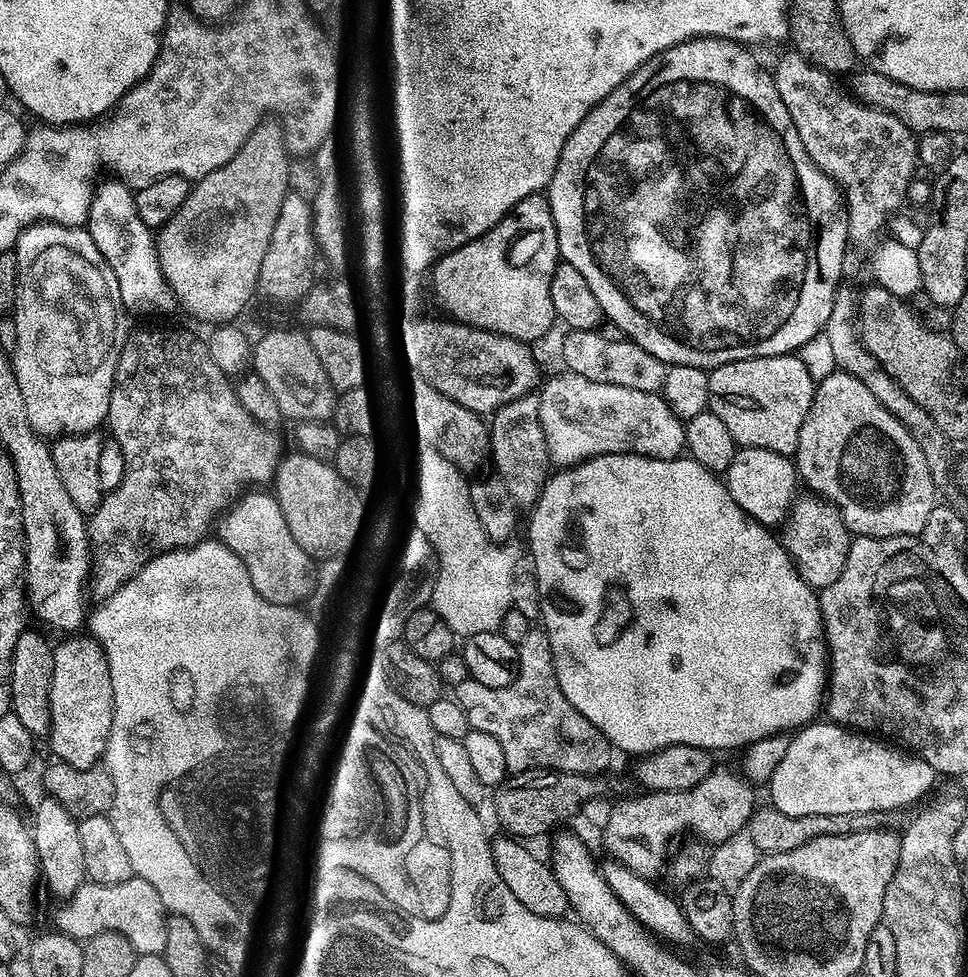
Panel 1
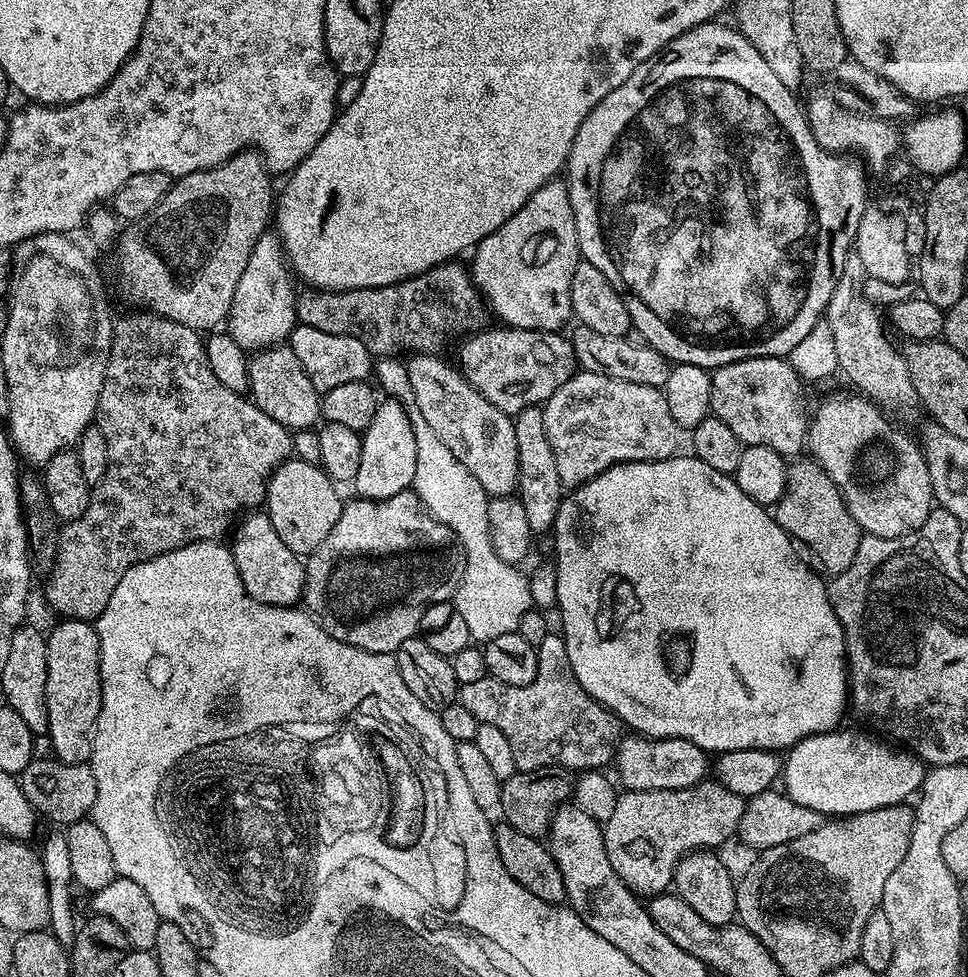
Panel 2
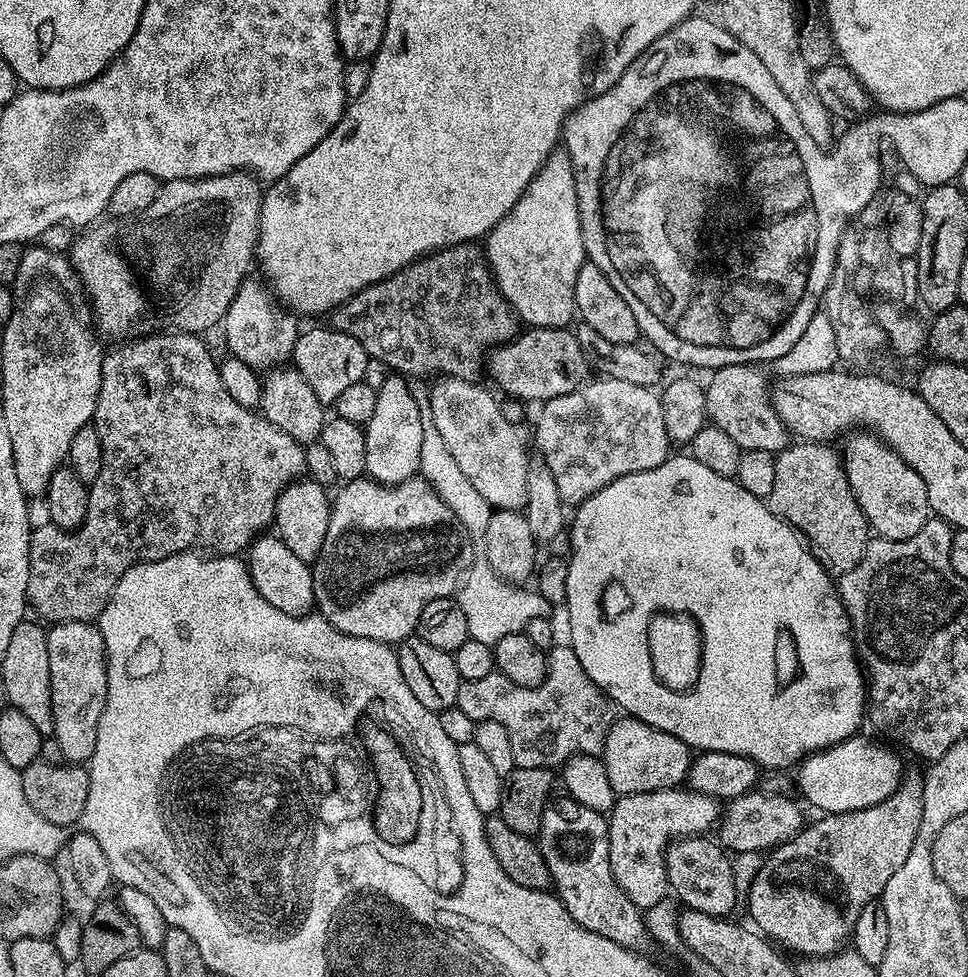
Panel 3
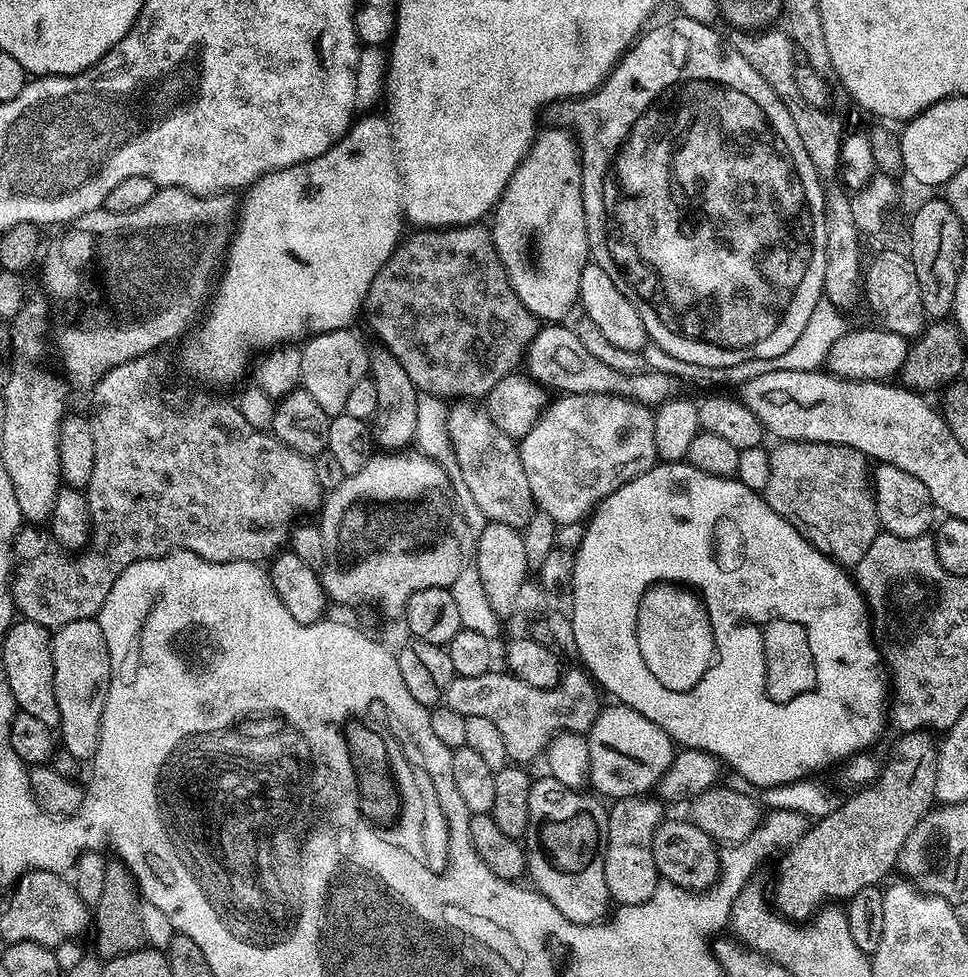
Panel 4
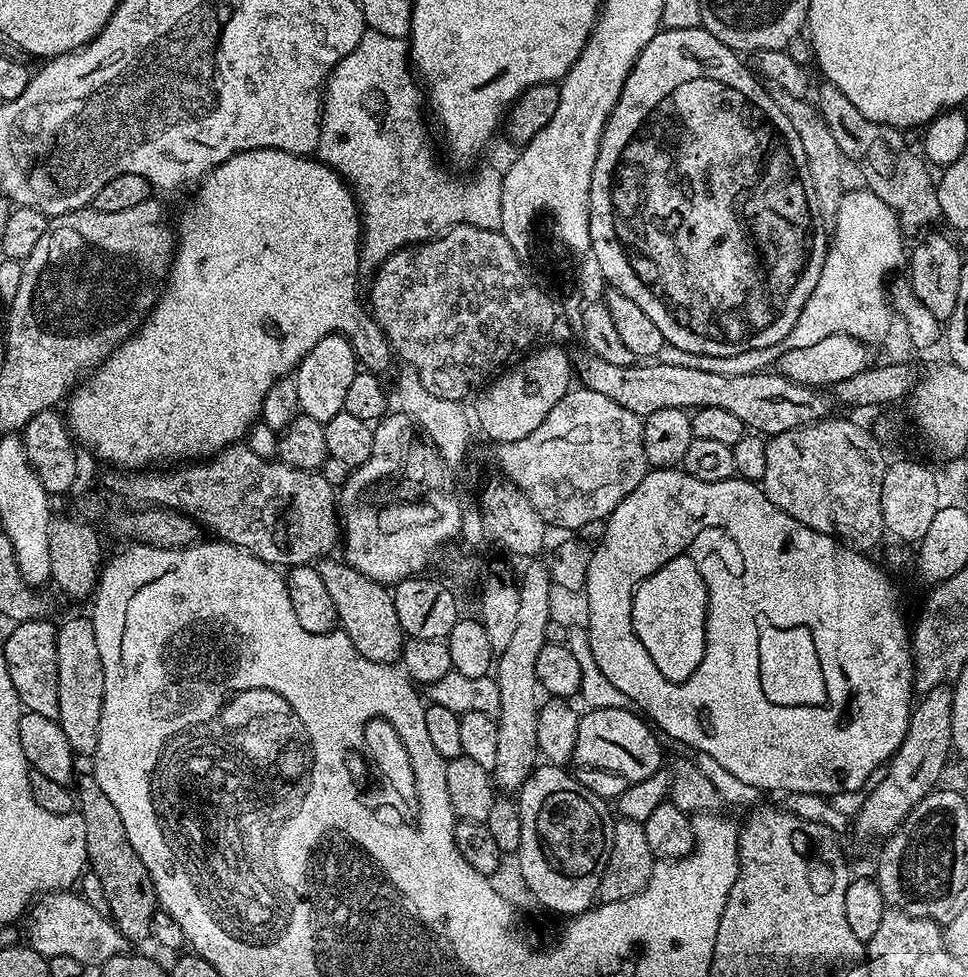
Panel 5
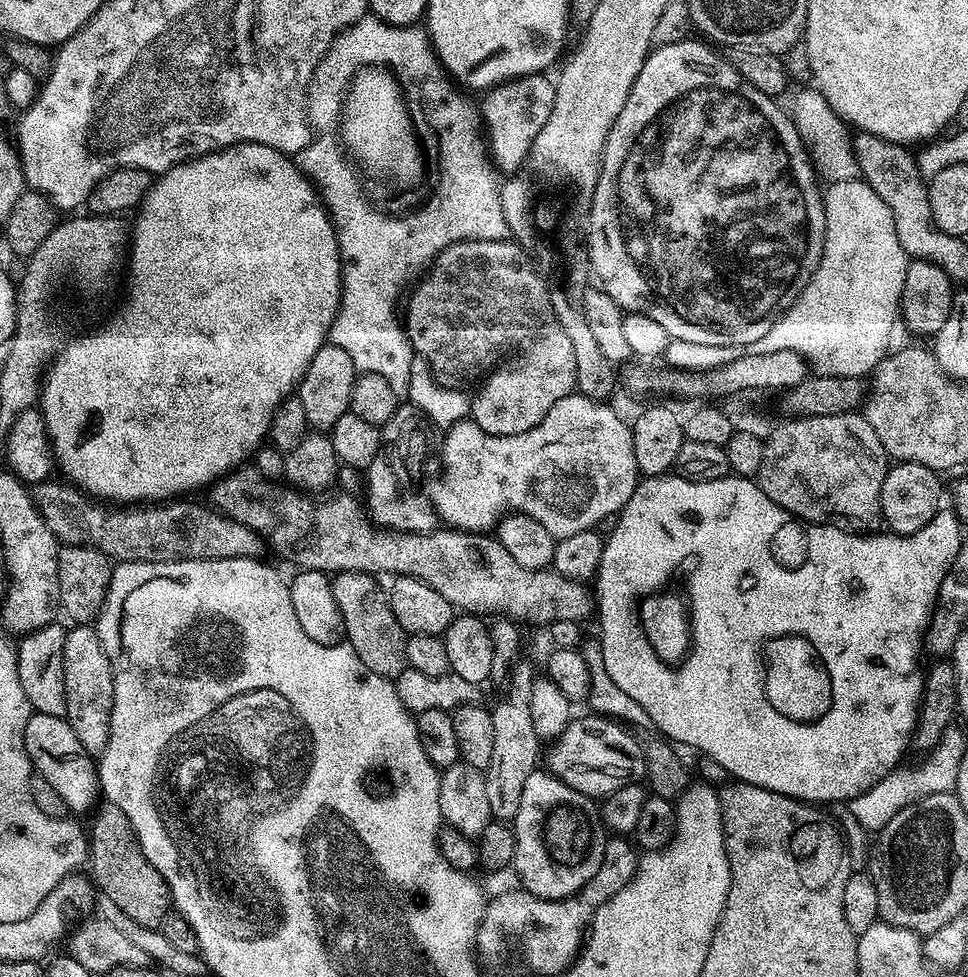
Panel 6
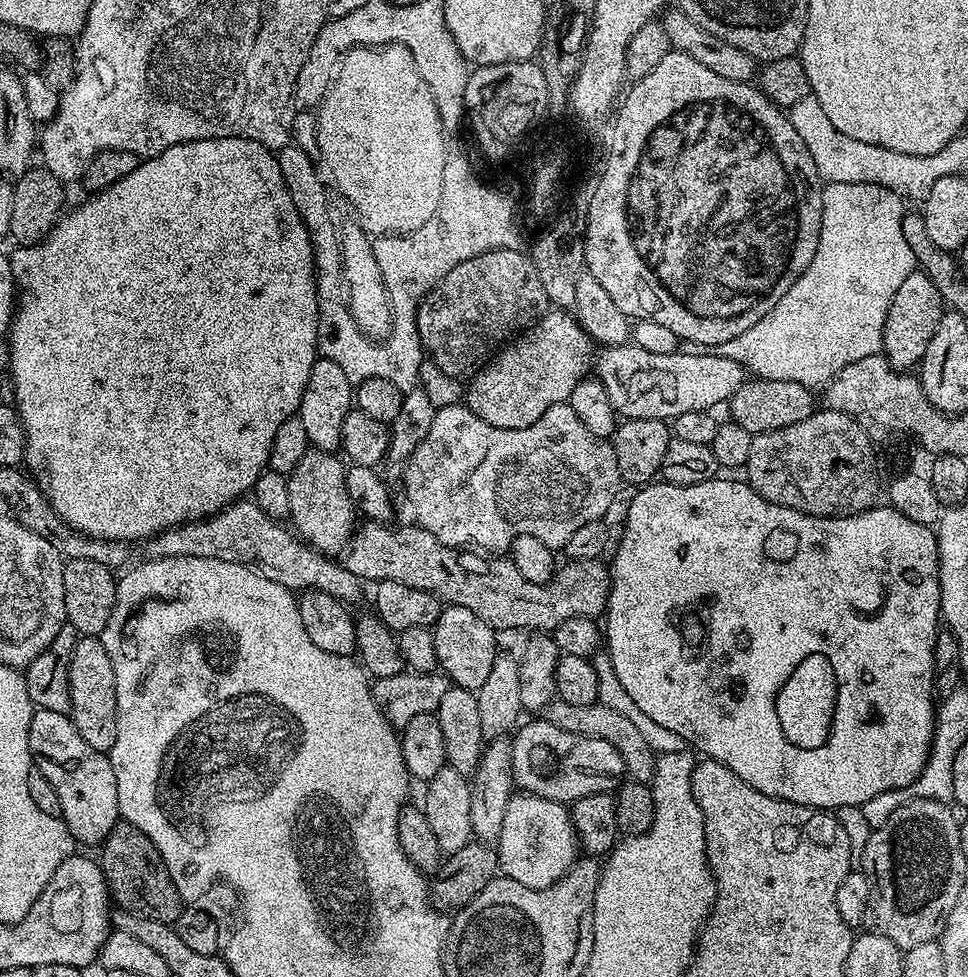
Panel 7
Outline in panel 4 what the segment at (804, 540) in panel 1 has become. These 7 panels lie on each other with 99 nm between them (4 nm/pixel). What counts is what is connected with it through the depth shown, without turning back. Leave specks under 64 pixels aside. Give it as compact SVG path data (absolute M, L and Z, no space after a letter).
M790 440L775 446L770 452L770 482L762 494L770 510L789 520L837 564L862 562L862 554L882 531L868 457L850 446L826 442Z

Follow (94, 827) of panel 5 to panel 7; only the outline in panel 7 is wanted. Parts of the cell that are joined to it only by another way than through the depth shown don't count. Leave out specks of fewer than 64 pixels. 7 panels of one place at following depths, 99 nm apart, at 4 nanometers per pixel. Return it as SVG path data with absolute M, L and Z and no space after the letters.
M117 822L114 830L110 830L103 844L99 845L98 852L98 863L108 883L109 897L119 907L175 925L178 914L186 907L184 899L178 894L178 886L174 886L174 878L170 878L170 870L166 870L166 862L162 862L162 854L158 854L154 842L150 842L138 826Z

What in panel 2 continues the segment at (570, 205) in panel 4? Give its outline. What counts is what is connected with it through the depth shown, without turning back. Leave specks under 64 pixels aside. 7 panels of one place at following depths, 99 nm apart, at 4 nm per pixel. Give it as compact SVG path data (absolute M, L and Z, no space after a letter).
M553 178L543 184L497 232L476 245L474 255L470 263L472 283L500 319L497 321L509 328L555 332L573 319L572 277L577 275L576 263L581 263L582 257L563 179Z

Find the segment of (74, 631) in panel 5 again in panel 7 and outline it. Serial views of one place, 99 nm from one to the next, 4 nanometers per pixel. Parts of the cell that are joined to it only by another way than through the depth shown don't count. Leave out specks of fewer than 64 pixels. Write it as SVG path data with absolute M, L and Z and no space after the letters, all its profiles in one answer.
M80 636L74 646L74 654L70 658L70 706L71 718L78 734L86 741L86 746L94 746L94 750L105 754L111 753L114 738L118 738L118 694L114 682L114 666L110 663L110 654L106 654L106 646L99 636Z

